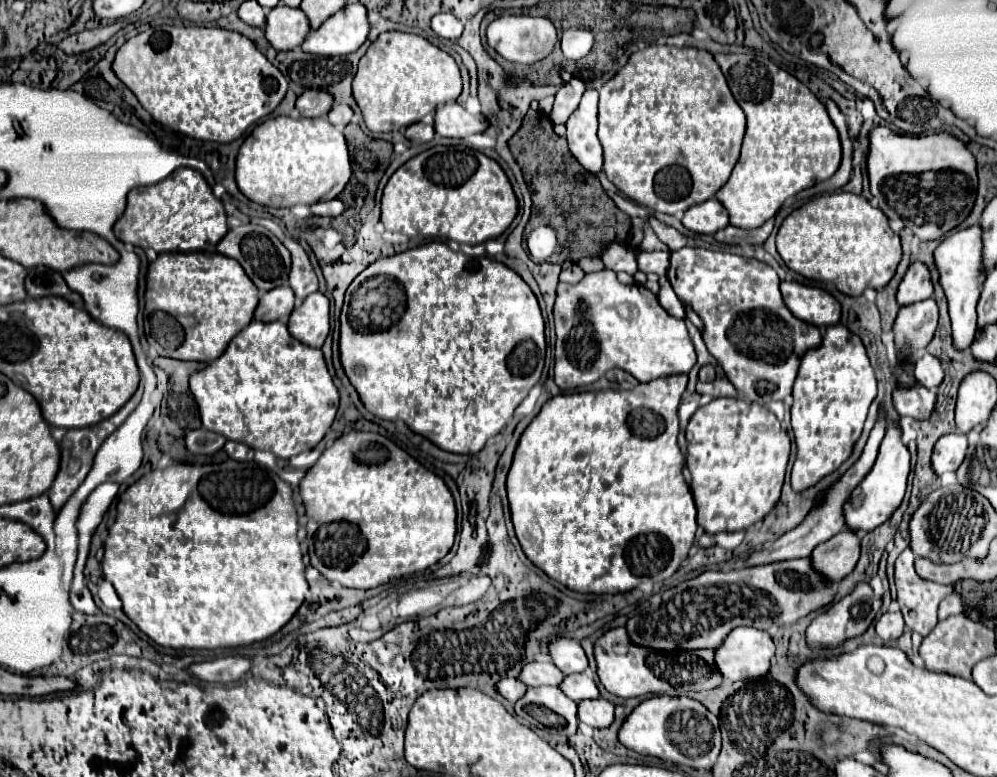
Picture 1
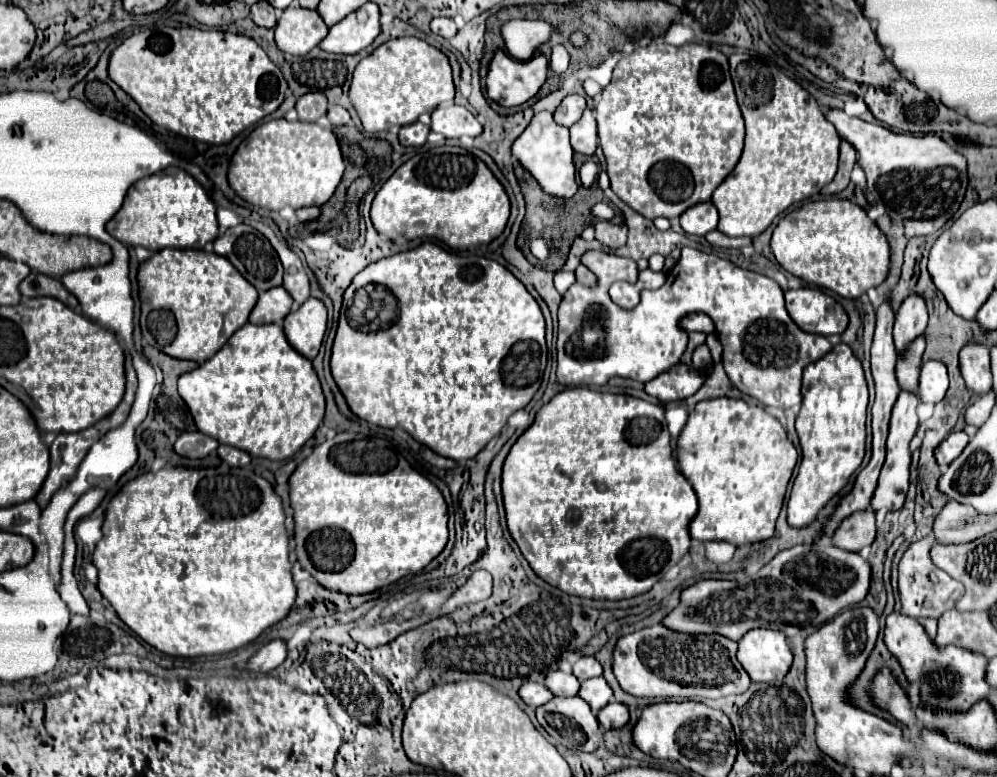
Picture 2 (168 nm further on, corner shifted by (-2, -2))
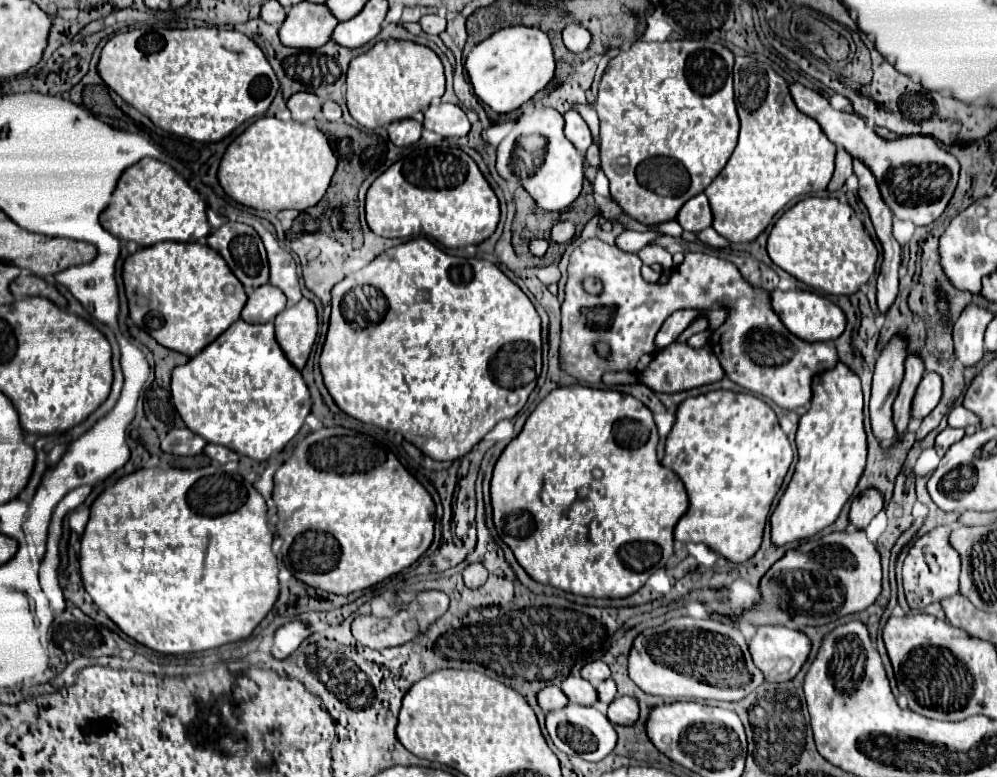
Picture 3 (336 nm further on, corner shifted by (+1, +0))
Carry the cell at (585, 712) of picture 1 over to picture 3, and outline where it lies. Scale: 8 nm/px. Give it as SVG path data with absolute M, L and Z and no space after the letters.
M616 697L606 709L606 717L614 725L632 725L638 719L638 701L632 697Z

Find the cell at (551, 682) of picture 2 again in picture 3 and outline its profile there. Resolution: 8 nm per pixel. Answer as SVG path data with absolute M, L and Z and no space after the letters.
M566 677L560 685L560 689L566 693L566 697L572 701L572 703L578 703L578 705L594 705L596 703L596 691L594 687L582 679L582 677Z

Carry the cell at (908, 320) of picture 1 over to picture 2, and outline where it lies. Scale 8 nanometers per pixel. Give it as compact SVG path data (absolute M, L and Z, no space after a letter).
M919 337L911 347L909 347L909 355L897 359L897 381L899 387L905 391L915 391L917 389L917 381L919 381L919 365L921 365L921 355L925 349L925 339Z

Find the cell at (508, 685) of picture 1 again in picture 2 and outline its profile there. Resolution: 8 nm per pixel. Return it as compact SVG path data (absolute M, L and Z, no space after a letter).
M533 683L533 685L523 685L519 689L519 695L523 697L523 701L531 707L539 707L545 705L549 699L553 699L553 693L543 685L543 683Z

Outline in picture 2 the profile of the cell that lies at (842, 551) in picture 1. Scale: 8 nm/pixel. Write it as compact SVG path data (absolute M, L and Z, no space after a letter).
M863 509L861 513L853 513L853 517L845 517L841 525L833 533L833 545L847 551L861 551L871 545L875 539L875 511Z

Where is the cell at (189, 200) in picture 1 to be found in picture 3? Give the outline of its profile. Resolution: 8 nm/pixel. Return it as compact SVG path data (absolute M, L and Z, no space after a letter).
M142 159L122 173L110 205L100 215L100 225L114 237L136 241L140 247L150 247L166 239L204 241L212 231L206 221L206 201L174 167L158 159Z

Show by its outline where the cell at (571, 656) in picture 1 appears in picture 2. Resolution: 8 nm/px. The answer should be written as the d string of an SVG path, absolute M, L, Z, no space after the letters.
M581 657L573 665L573 673L579 681L585 681L585 679L591 679L591 677L601 677L603 669L601 669L601 663L595 657Z

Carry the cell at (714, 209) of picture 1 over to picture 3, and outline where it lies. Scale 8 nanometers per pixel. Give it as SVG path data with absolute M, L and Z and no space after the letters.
M704 193L696 195L694 199L690 199L678 213L678 223L682 225L684 231L690 233L700 233L702 229L712 225L712 211L710 211L710 203L708 197Z

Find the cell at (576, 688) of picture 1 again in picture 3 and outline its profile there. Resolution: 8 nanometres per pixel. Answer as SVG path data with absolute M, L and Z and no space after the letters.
M606 679L606 681L602 681L602 683L596 687L596 693L598 693L598 703L596 703L596 707L604 711L604 709L612 703L612 699L616 697L616 683L614 683L612 679Z

